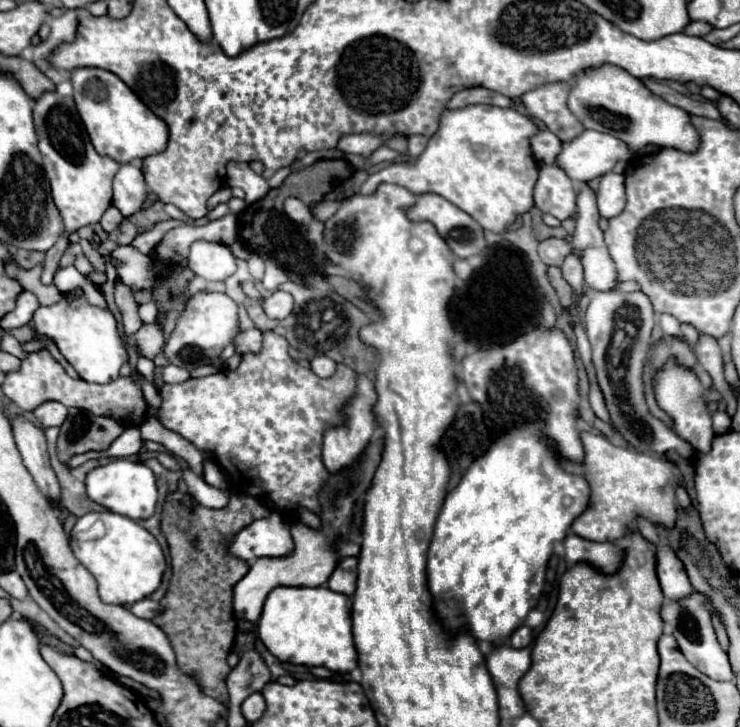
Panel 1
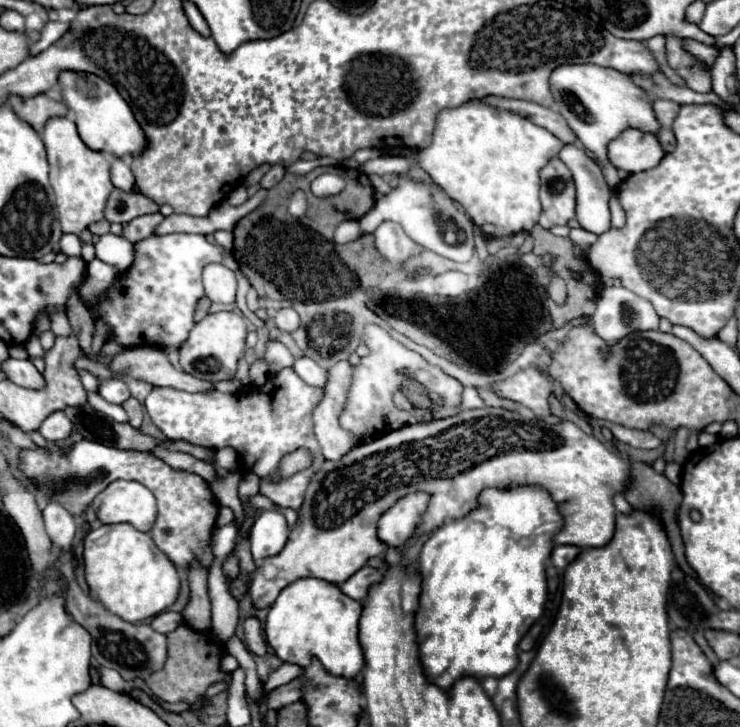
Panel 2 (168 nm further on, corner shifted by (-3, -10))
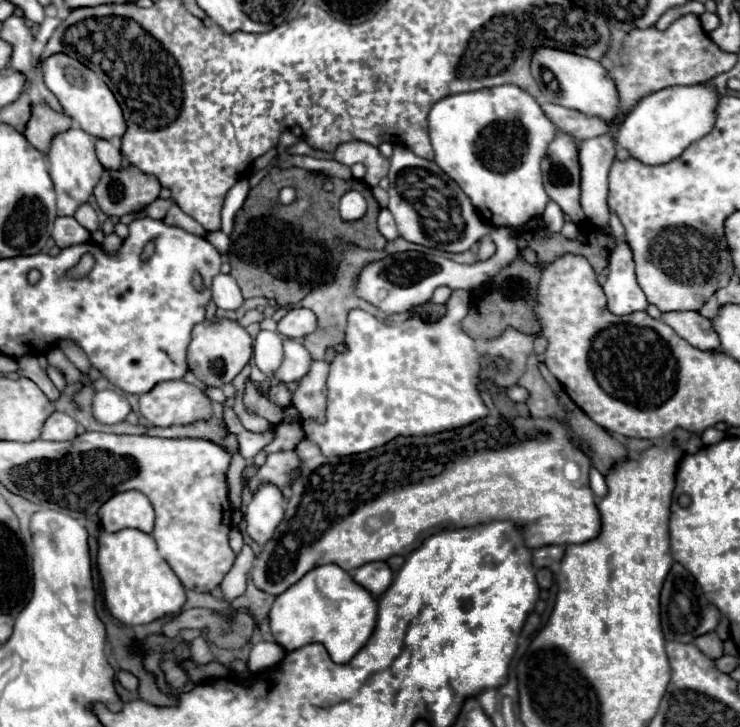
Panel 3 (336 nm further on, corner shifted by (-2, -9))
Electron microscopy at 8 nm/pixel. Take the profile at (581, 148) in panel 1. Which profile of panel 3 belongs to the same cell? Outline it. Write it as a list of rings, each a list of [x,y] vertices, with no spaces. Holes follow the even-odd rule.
[[[708,84],[696,86],[670,86],[644,96],[638,106],[620,122],[616,144],[628,150],[630,158],[648,166],[666,164],[678,158],[696,138],[712,130],[716,110],[716,90]]]

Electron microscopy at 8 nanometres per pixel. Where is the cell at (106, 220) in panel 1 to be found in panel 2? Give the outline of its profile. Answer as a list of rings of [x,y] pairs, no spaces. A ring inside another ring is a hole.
[[[113,189],[107,205],[105,205],[105,219],[109,223],[129,223],[131,219],[145,215],[145,213],[157,213],[159,205],[153,203],[147,195],[141,195],[141,191],[121,191]]]

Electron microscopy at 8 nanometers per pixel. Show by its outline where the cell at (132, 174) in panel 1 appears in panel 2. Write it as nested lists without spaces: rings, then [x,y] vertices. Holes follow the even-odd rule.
[[[115,157],[113,163],[111,163],[111,183],[123,191],[131,191],[135,187],[135,179],[133,179],[133,173],[127,165],[125,159],[121,157]]]

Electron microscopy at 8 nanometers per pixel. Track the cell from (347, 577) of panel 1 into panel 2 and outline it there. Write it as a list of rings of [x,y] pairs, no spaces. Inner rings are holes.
[[[367,565],[359,569],[355,575],[351,575],[345,583],[341,583],[341,591],[357,601],[363,601],[365,595],[369,593],[369,587],[373,587],[373,583],[381,583],[381,575],[383,573],[379,569]]]

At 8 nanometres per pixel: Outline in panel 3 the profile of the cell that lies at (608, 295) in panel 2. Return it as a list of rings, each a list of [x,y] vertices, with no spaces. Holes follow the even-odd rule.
[[[616,240],[616,246],[610,254],[608,280],[602,290],[608,298],[608,310],[616,316],[648,310],[648,300],[636,282],[632,250],[622,240]]]

